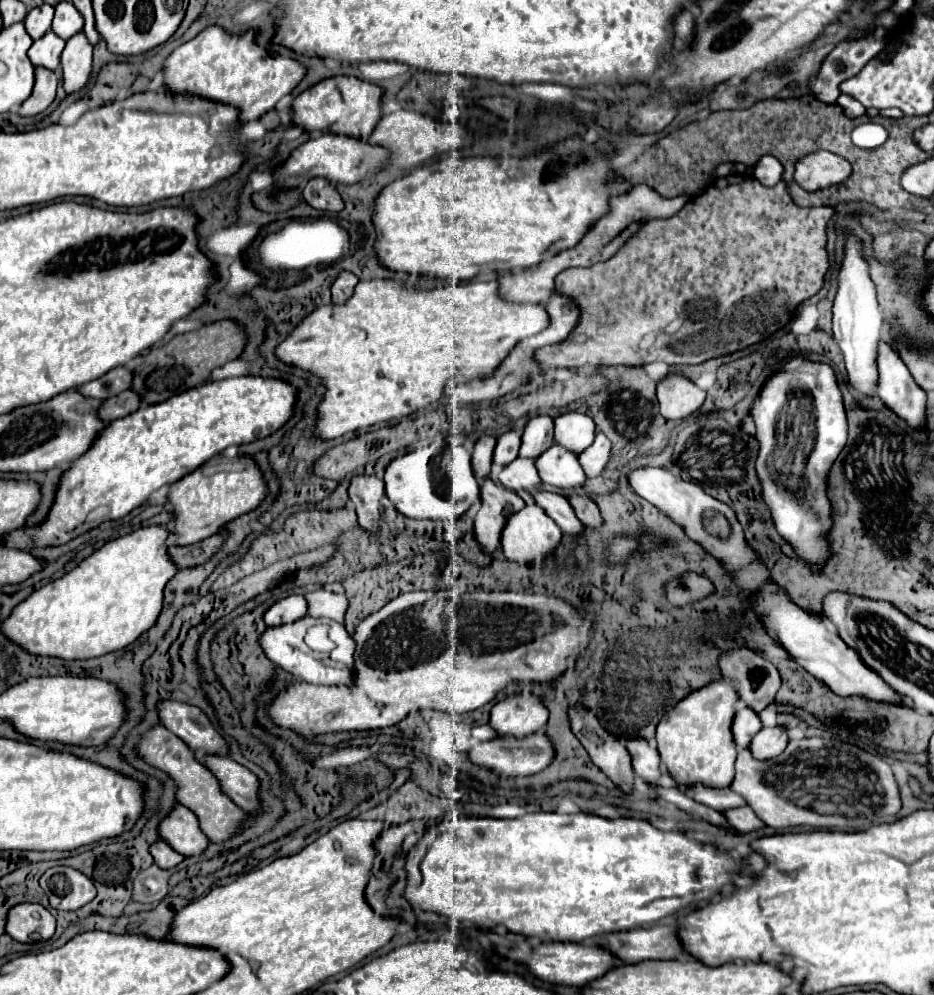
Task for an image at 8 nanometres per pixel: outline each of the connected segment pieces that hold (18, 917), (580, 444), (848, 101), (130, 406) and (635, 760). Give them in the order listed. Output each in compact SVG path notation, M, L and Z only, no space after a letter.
M18 904L8 912L6 934L18 942L50 940L56 930L56 918L40 904Z
M566 412L554 418L554 440L574 454L582 454L596 436L596 424L580 412Z
M842 94L840 98L838 98L838 104L844 108L844 112L848 112L848 116L862 116L864 112L866 112L866 108L858 102L858 100L854 100L852 96L846 96L846 94Z
M126 390L114 398L108 398L104 402L104 408L100 408L100 414L104 416L104 420L112 422L112 420L128 416L130 412L136 412L140 408L140 404L142 404L142 396L134 390Z
M634 736L626 742L626 748L632 756L632 766L640 780L648 784L658 784L660 776L660 752L656 748L654 740L646 740L640 736Z

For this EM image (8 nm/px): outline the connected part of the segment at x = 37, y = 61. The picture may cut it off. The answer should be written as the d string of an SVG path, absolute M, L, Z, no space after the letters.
M48 32L30 46L28 58L34 66L56 70L56 66L60 64L58 58L60 58L62 50L64 50L64 40L60 40L54 32Z

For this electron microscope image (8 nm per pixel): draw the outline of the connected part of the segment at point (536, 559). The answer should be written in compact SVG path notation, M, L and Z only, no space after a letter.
M534 504L534 506L524 506L520 512L508 518L506 528L502 532L502 550L510 562L534 566L546 562L546 558L550 558L552 552L556 552L556 548L560 546L560 540L562 540L562 532L556 526L556 522L552 522L550 516L540 506Z

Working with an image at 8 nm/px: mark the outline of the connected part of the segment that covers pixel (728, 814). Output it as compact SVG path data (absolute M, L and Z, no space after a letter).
M748 806L730 808L730 810L724 810L722 814L724 814L724 818L728 820L728 824L730 824L732 828L740 830L740 832L752 832L752 830L764 826Z

